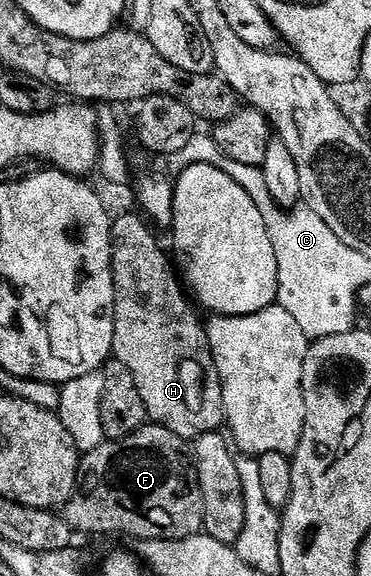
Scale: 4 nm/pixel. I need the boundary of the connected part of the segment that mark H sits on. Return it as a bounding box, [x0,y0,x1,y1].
[112,213,226,440]

